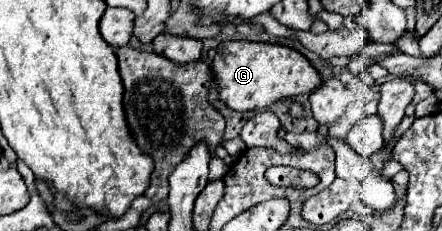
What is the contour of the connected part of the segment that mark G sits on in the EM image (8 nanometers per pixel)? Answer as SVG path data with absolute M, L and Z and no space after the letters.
M223 42L211 62L213 82L219 88L219 100L235 110L261 110L269 108L279 100L291 100L299 94L311 94L323 80L311 62L293 48L279 44L259 44L259 42Z

